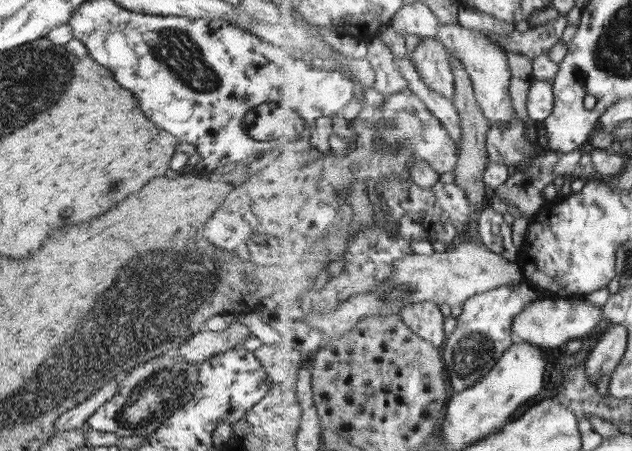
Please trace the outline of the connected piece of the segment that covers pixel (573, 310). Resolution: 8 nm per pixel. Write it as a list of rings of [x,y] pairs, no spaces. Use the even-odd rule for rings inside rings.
[[[584,295],[570,300],[565,297],[544,297],[531,302],[512,323],[514,337],[518,341],[529,342],[543,349],[565,345],[572,339],[581,339],[591,333],[601,319],[605,318],[603,307],[595,306]]]

